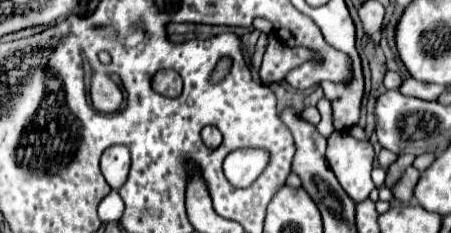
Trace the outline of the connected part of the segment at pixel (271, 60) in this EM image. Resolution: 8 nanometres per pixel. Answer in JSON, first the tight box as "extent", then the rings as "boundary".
{"extent":[259,34,319,86],"boundary":[[[269,34],[269,46],[267,52],[263,56],[263,64],[259,68],[259,78],[261,84],[271,86],[279,80],[285,78],[285,74],[305,62],[318,61],[319,57],[313,50],[309,48],[289,48],[287,44],[283,44],[275,34]]]}

